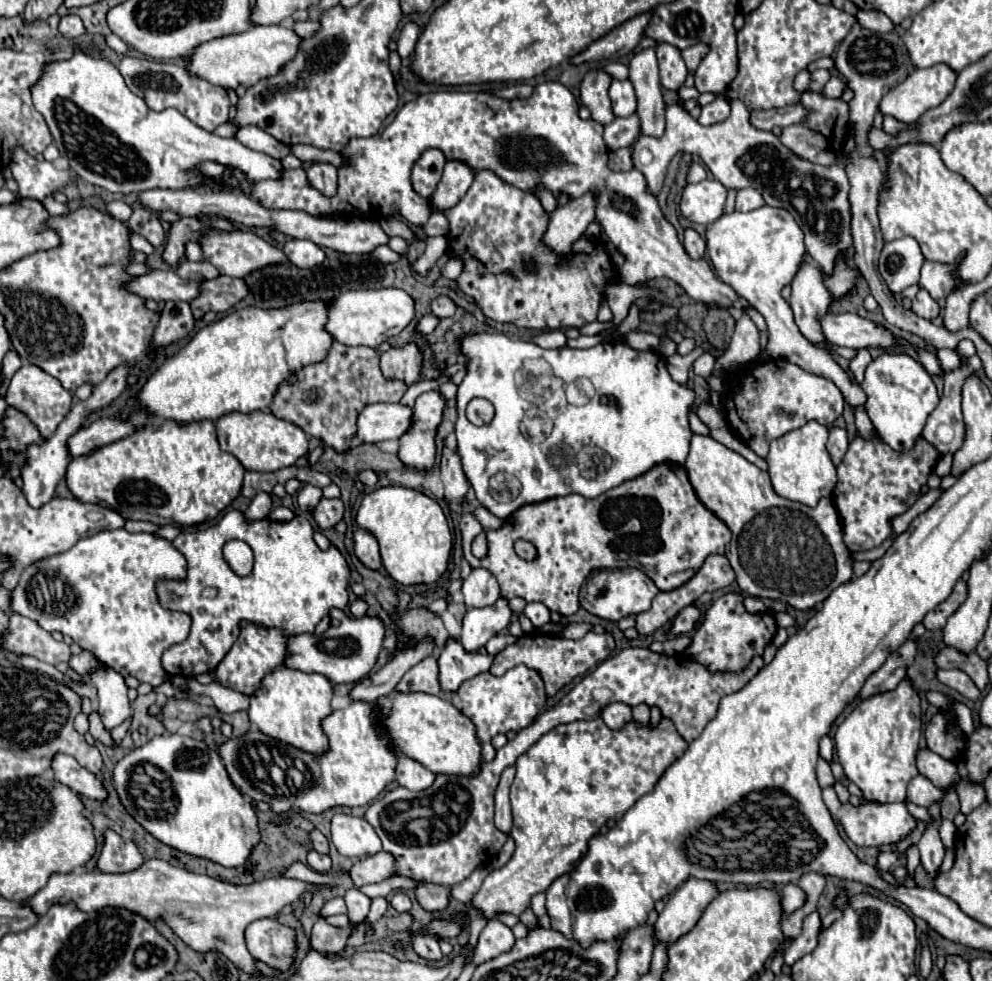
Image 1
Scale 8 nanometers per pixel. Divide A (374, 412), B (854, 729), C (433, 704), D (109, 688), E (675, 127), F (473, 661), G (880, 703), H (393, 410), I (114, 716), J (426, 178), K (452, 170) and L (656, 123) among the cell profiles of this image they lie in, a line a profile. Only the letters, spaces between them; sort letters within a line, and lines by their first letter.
A H
B G
C
D I
E
F
J
K
L

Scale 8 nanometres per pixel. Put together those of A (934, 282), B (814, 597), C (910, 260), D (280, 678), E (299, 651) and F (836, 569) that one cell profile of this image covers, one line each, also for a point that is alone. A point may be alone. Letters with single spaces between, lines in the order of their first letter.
A
B F
C
D
E

